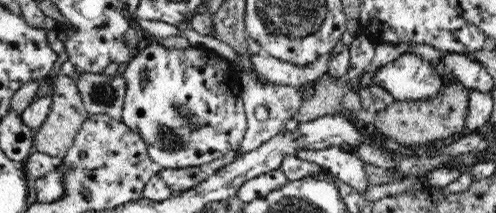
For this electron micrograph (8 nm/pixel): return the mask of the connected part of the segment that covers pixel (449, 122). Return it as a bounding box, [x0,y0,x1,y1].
[369,83,470,147]

